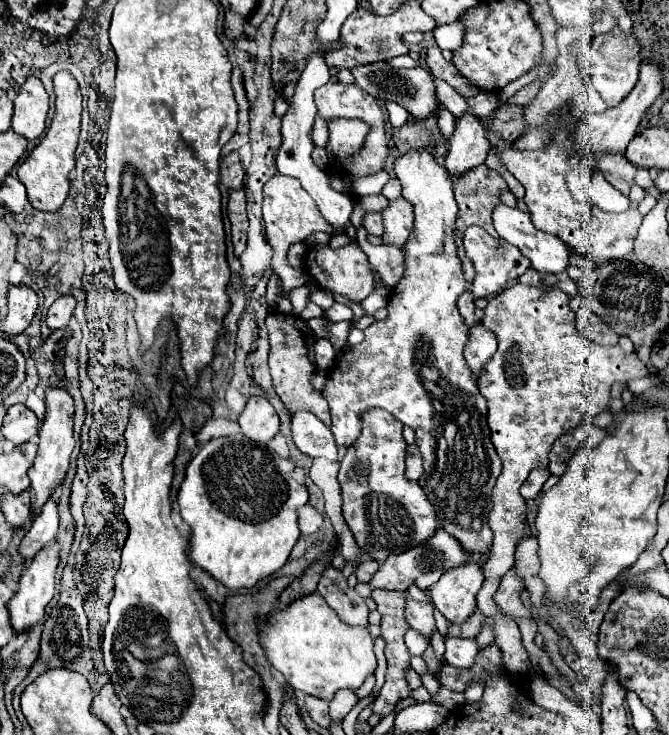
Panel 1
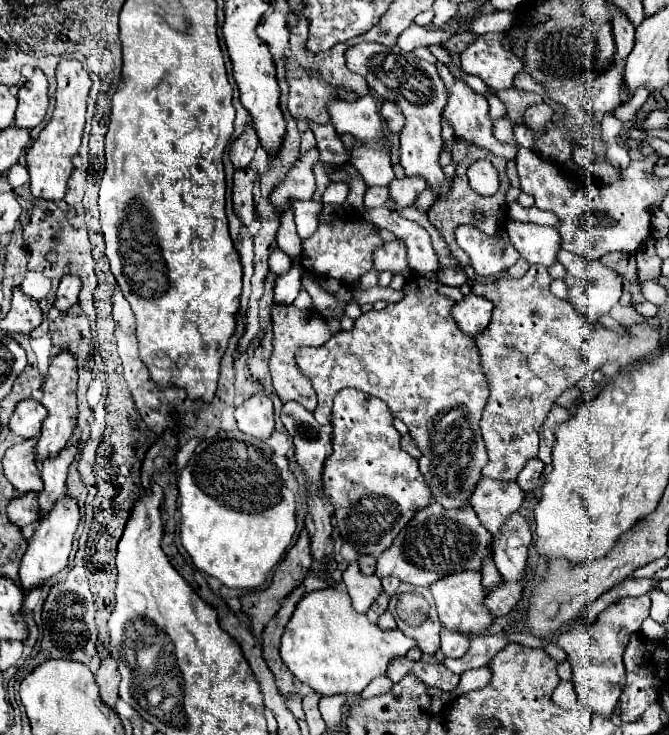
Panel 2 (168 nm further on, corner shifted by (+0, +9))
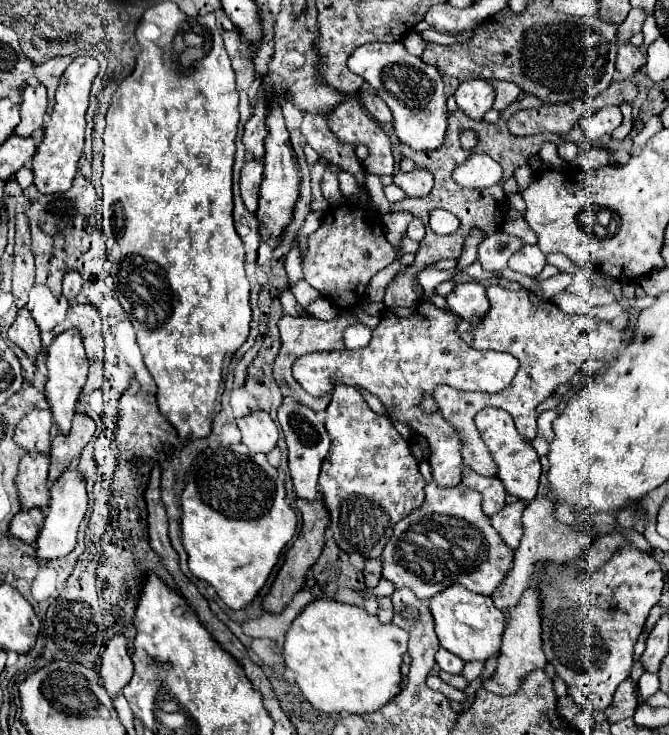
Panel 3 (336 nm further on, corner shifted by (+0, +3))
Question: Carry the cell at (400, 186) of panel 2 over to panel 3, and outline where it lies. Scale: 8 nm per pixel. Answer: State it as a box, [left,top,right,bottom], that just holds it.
[394,168,434,198]

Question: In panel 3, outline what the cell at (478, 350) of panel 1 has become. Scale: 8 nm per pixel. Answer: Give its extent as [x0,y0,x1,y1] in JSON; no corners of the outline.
[446,282,490,322]

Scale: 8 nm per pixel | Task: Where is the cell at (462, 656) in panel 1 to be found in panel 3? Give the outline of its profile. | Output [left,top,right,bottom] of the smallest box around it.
[436,648,464,674]

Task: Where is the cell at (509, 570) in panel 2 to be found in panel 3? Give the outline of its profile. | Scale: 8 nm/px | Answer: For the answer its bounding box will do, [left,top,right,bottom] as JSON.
[492,500,524,550]

